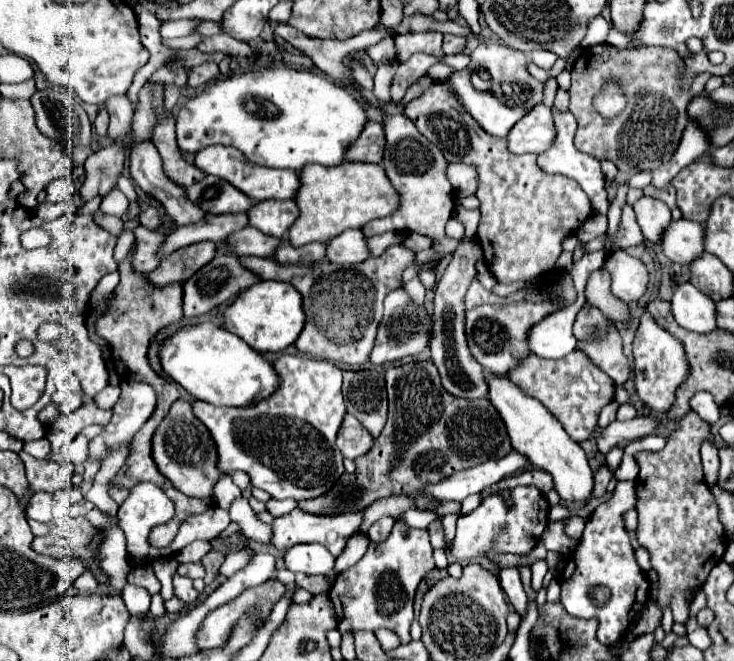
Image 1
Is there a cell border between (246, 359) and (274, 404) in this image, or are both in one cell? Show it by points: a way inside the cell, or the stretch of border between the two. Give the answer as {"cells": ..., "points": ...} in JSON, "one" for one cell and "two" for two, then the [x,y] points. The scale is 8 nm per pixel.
{"cells":"two","points":[[229,406],[242,407],[254,405],[256,402],[260,402],[261,399],[268,398],[273,390],[276,390],[277,376],[271,363]]}

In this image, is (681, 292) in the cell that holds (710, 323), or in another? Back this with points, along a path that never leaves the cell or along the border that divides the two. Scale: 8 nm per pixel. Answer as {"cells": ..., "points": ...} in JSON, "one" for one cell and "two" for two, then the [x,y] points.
{"cells":"one","points":[[708,319]]}

